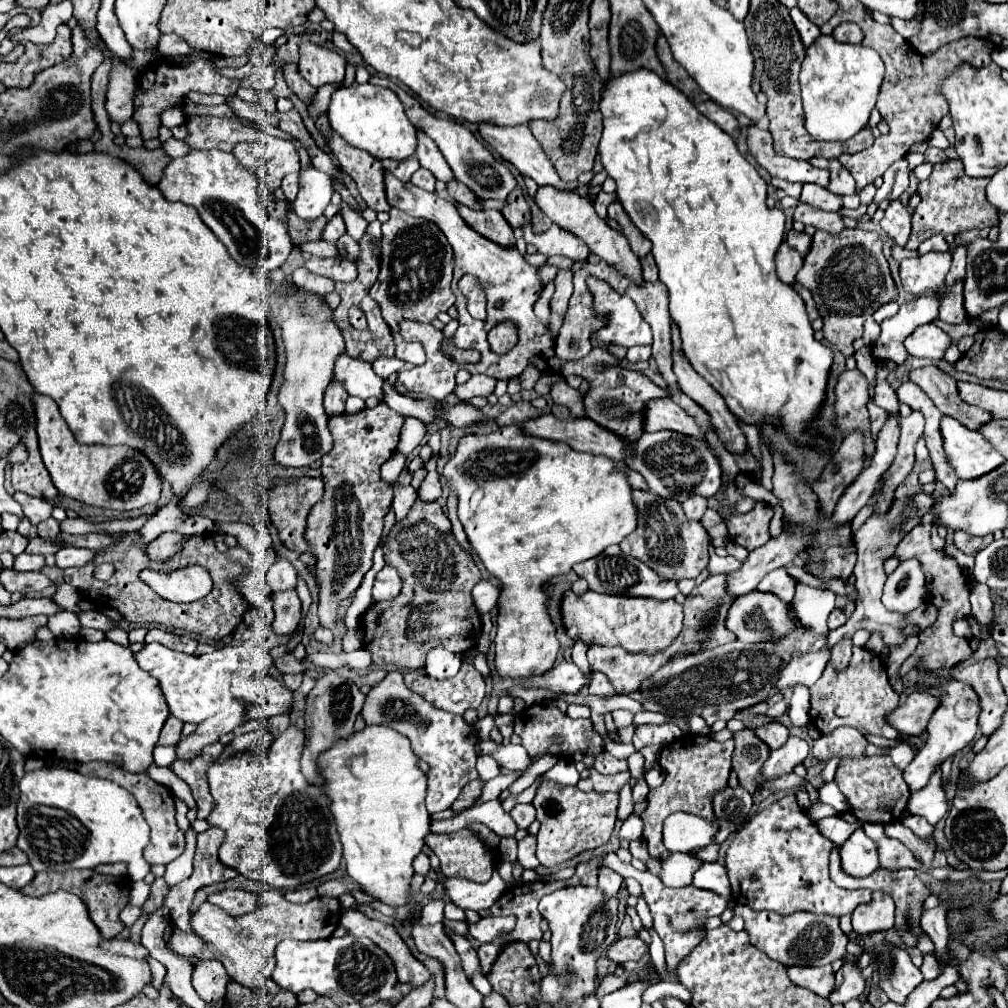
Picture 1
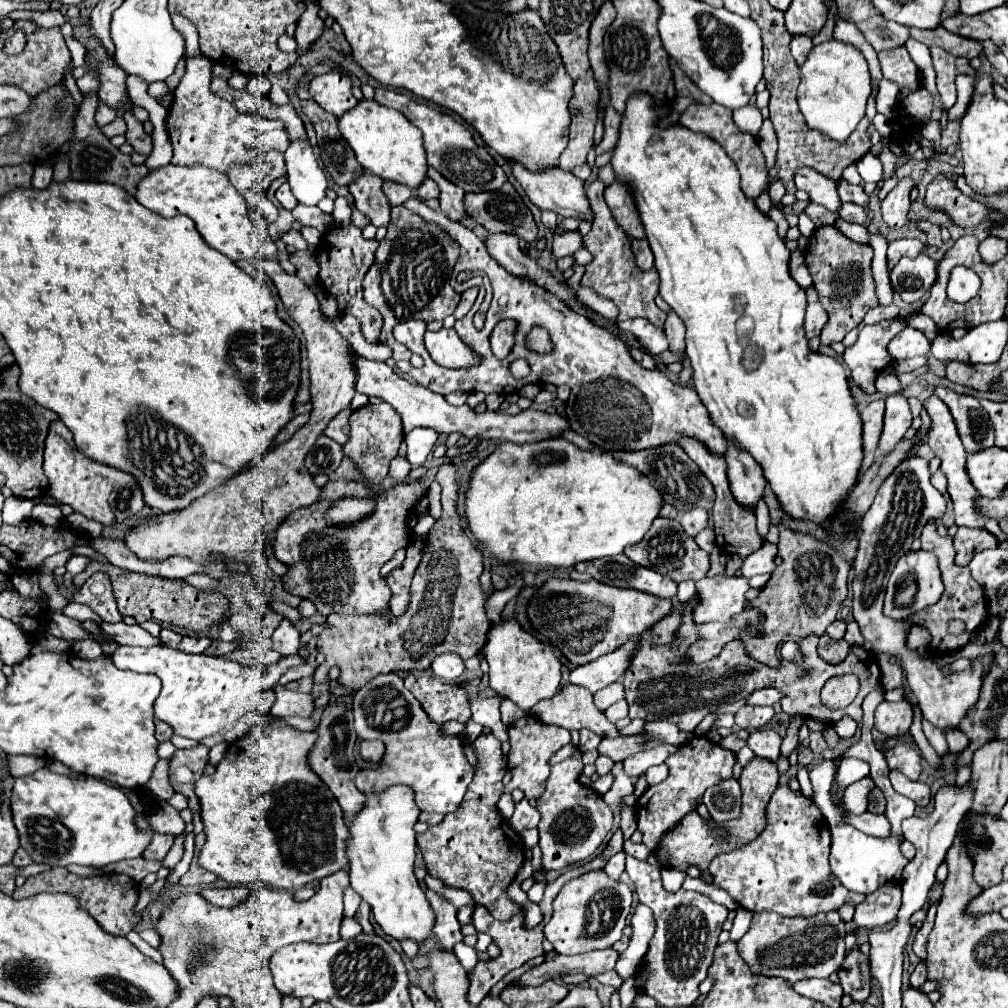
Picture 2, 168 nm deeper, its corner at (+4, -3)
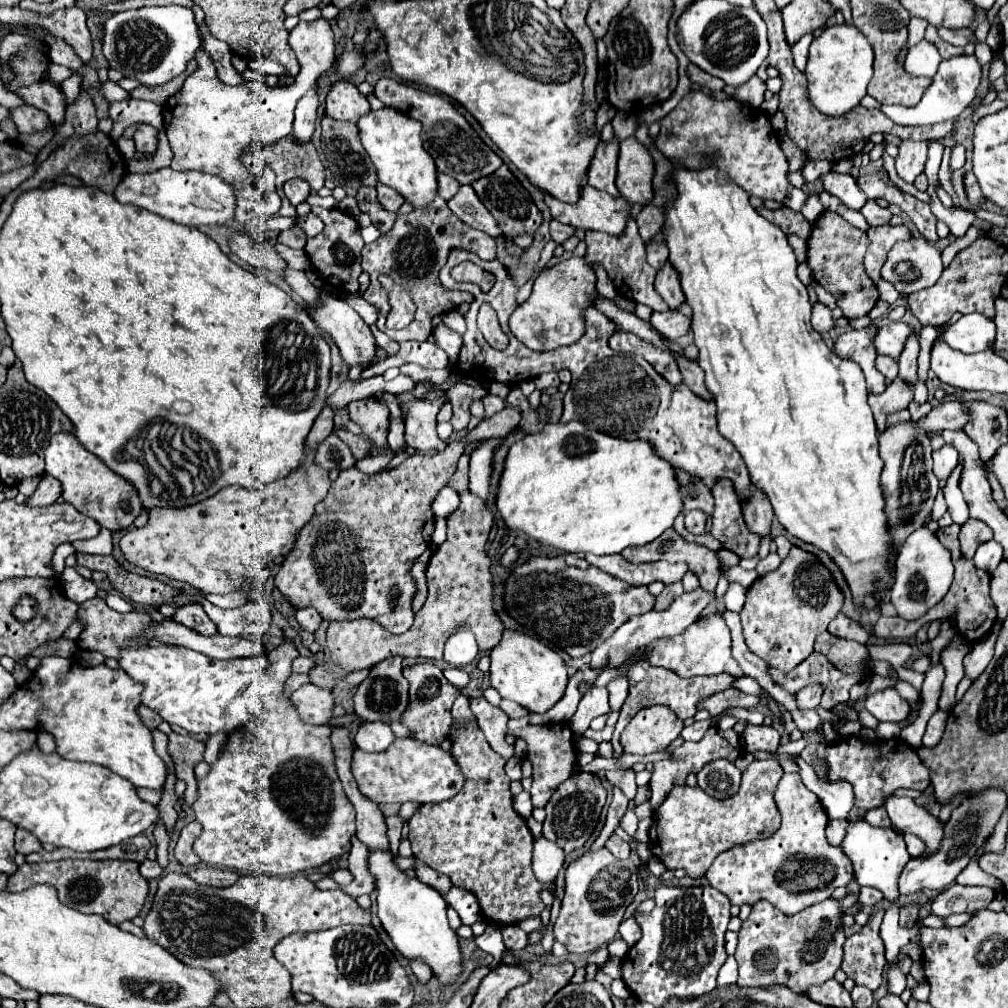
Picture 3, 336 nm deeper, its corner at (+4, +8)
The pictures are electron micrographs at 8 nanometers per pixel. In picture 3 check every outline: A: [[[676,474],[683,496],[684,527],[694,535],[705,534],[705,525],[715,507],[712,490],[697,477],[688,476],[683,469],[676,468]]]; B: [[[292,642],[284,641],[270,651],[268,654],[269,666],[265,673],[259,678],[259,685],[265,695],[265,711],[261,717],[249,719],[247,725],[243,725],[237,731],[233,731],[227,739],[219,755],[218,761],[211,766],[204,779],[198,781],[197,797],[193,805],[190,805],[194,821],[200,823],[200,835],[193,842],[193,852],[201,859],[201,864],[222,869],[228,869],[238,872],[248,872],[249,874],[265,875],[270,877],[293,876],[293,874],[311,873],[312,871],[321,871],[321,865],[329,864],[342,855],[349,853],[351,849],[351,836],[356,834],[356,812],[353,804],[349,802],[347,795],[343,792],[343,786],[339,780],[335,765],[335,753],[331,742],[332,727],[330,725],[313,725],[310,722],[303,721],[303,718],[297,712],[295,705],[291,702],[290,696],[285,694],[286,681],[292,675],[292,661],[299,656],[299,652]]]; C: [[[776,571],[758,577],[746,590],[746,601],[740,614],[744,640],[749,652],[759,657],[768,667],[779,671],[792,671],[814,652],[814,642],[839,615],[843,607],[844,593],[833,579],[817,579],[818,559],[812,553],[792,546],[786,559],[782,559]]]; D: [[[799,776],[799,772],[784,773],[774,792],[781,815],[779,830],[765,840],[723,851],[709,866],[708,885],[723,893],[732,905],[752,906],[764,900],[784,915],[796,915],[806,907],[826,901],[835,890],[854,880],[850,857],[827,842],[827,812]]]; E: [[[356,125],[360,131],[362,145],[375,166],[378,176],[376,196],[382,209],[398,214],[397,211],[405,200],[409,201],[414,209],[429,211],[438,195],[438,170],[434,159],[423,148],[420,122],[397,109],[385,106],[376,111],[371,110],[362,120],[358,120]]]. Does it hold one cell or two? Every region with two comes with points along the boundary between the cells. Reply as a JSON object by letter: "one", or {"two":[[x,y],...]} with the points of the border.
{"A":{"two":[[683,511],[697,509],[708,516]]},"B":"one","C":"one","D":"one","E":{"two":[[378,182],[380,181],[390,186],[404,199]]}}

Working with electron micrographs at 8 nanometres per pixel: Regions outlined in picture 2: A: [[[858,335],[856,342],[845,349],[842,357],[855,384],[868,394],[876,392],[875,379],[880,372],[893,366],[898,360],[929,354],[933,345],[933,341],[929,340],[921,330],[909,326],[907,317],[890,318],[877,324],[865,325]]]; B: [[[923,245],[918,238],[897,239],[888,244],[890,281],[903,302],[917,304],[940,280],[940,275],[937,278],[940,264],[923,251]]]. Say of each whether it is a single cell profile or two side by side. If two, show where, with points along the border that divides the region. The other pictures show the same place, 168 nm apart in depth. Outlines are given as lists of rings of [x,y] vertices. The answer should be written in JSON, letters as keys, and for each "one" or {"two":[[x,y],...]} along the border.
{"A":{"two":[[908,326],[902,329],[886,346],[886,350],[896,360]]},"B":{"two":[[924,252],[914,257],[902,257],[891,269]]}}

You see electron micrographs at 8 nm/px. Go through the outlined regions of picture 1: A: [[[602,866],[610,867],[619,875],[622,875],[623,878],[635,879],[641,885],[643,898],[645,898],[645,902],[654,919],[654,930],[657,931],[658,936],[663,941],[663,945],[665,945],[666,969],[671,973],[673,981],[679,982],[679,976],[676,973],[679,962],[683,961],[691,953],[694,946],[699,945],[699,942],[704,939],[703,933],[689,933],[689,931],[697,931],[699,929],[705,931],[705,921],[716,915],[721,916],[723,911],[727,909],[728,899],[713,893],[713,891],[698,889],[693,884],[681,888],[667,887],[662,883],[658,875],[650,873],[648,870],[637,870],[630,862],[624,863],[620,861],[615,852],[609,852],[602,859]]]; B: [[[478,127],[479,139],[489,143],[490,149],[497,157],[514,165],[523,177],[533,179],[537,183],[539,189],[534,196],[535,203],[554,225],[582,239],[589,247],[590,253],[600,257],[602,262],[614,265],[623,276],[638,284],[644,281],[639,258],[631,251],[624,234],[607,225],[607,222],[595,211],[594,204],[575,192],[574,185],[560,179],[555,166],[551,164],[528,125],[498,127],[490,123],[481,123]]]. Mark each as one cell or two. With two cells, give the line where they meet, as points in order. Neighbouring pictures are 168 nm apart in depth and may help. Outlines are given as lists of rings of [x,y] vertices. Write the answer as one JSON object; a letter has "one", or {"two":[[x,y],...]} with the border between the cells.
{"A":"one","B":{"two":[[539,187],[551,185],[561,189],[573,189]]}}

